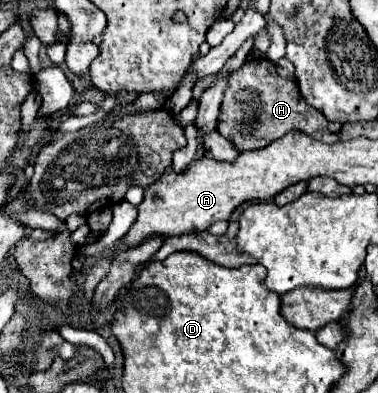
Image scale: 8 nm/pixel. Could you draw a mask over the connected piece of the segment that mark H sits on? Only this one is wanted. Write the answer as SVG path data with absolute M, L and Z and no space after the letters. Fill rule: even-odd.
M269 59L247 61L241 69L231 73L231 79L229 79L229 85L227 85L225 97L223 97L223 117L219 117L219 125L217 125L217 131L225 139L229 139L239 151L263 149L271 141L287 135L293 129L303 131L309 137L313 137L317 141L325 141L325 143L333 143L339 139L335 133L329 133L325 115L321 115L317 109L309 107L301 99L297 85L293 81L289 81L289 87L287 87L287 81L277 75L275 63L271 63ZM251 85L257 89L257 93L261 97L261 111L257 111L257 119L255 119L255 115L245 115L245 111L241 111L241 107L237 107L237 101L233 99L235 91L239 91L241 87L251 87Z

